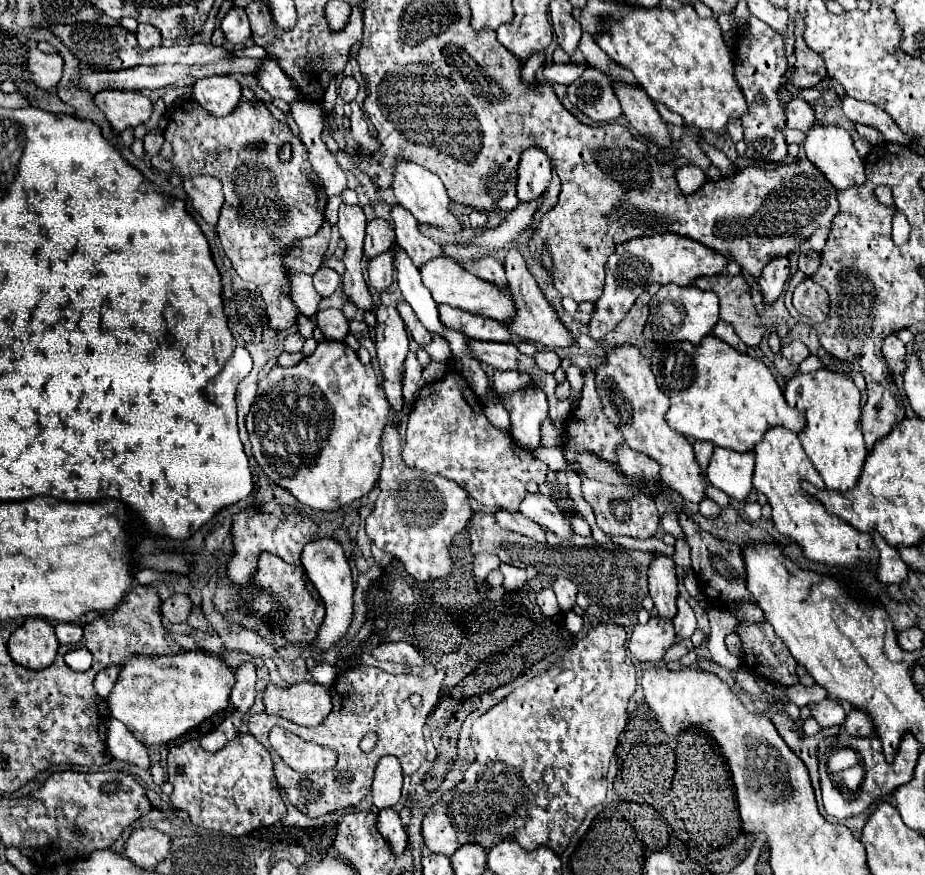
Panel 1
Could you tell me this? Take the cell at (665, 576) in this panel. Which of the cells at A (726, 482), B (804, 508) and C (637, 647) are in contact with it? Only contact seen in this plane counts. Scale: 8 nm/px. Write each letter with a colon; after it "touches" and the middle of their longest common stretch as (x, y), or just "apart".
A: apart
B: apart
C: touches (664, 618)

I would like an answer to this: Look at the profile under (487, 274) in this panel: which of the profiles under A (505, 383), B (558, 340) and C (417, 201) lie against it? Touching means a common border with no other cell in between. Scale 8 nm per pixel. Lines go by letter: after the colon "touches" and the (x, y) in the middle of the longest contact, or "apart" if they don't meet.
A: apart
B: touches (506, 277)
C: apart

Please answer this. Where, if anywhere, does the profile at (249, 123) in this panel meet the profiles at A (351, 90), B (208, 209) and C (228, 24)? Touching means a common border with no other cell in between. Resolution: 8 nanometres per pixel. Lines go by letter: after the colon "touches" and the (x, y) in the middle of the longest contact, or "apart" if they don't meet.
A: apart
B: touches (222, 192)
C: apart

